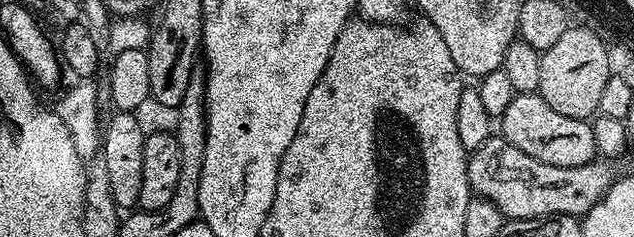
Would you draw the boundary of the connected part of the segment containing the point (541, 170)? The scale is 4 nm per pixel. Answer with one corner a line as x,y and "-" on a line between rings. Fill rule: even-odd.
492,135
479,149
469,154
466,162
470,192
474,197
482,197
491,201
502,212
503,218
511,221
536,221
544,217
585,217
593,205
599,201
603,193
609,191
616,180
606,165
591,163
580,167
552,167
548,163
540,163
532,155
524,155
512,143
508,143
501,135

